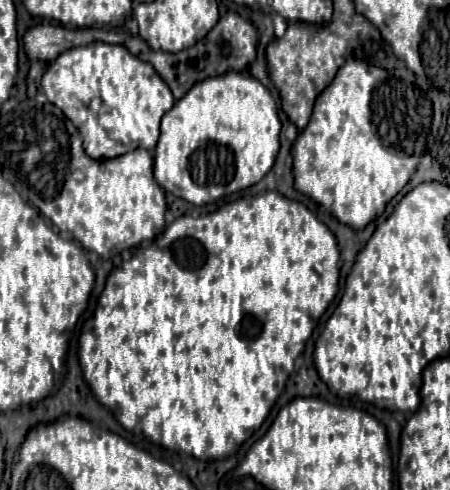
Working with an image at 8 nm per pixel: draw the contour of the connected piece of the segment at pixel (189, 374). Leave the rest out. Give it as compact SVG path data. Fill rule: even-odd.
M267 192L263 196L245 196L203 218L191 218L191 216L177 218L173 224L165 228L165 232L157 240L137 248L131 260L123 262L121 268L115 268L109 274L107 286L101 292L99 304L95 308L95 316L89 322L85 322L81 330L79 352L81 352L83 376L91 386L91 392L97 396L97 400L115 414L115 418L123 424L125 430L137 436L145 436L151 442L165 446L169 450L185 452L199 460L223 460L241 448L241 444L253 434L249 432L254 428L252 421L265 420L273 404L277 402L279 394L285 390L285 384L291 372L295 370L295 360L303 354L305 342L311 338L315 324L325 314L325 310L329 308L339 290L337 262L339 262L339 248L333 232L323 222L319 222L315 214L311 214L303 204L289 200L277 192ZM239 324L247 324L245 336L237 332Z

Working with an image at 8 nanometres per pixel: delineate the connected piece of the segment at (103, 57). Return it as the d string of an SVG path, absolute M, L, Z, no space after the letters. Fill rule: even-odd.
M89 44L85 48L71 48L63 52L55 62L49 64L41 80L43 92L51 104L61 108L61 112L75 124L81 132L83 148L93 160L109 160L133 152L137 148L155 150L161 136L161 118L173 108L175 100L169 86L153 72L151 64L145 64L131 56L127 48L111 44Z

